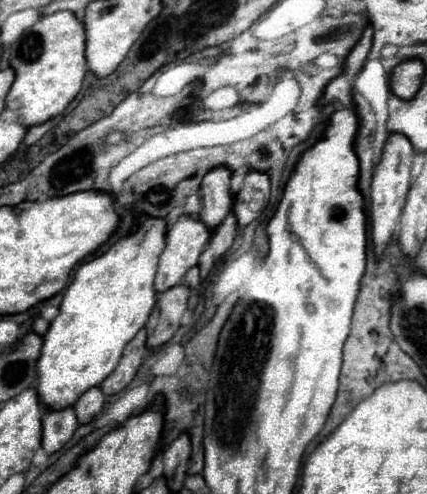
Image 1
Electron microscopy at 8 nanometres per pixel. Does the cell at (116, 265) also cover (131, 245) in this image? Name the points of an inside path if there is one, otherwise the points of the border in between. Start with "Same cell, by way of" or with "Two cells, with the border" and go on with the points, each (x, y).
Same cell, by way of (118, 262)

